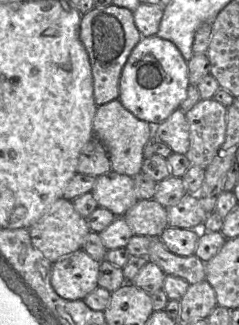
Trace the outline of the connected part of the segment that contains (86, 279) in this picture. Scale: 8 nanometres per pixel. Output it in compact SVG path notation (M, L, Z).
M78 250L53 263L51 283L62 298L82 300L98 287L99 270L100 262Z

